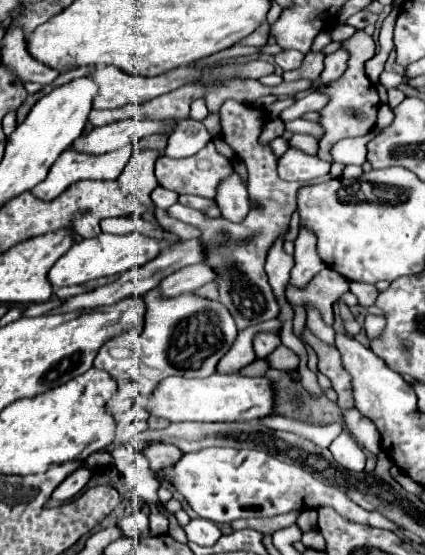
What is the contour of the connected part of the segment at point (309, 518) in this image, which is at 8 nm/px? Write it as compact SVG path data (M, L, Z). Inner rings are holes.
M307 509L302 512L297 519L297 525L303 532L314 529L317 523L317 511L315 509Z

